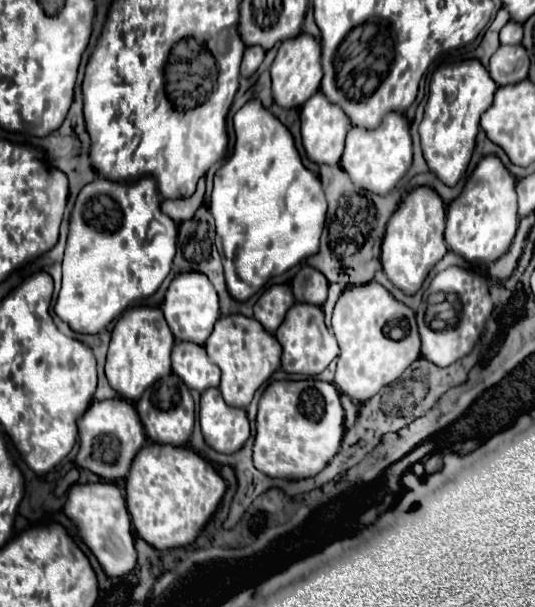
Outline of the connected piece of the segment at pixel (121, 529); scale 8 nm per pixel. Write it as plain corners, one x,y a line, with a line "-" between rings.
101,481
101,483
73,485
69,489
69,497
67,497
63,511
77,527
77,533
83,539
83,543
97,557
107,577
111,579
123,577
135,569
137,551
135,551
135,539
131,531
131,519
125,507
125,499
115,483

